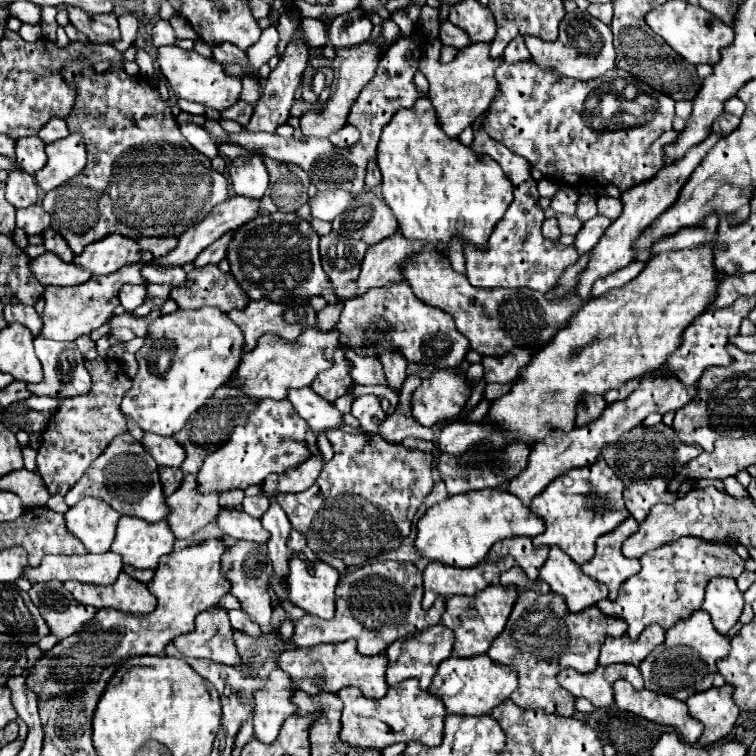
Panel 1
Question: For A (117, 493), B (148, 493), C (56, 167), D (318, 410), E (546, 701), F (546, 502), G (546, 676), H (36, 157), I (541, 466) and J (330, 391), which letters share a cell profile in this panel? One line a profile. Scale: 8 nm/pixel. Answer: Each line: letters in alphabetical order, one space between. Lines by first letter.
A B
C
D
E G
F
H
I
J

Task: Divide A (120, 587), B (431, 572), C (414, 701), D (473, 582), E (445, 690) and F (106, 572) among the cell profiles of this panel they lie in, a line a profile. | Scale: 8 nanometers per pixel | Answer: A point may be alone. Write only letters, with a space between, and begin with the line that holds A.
A
B D
C
E
F

